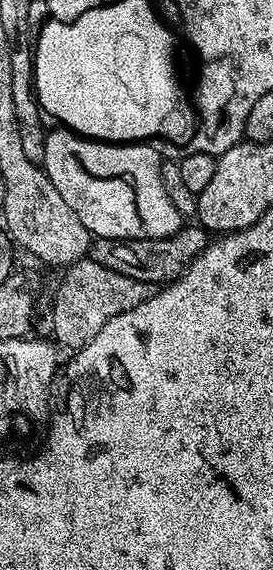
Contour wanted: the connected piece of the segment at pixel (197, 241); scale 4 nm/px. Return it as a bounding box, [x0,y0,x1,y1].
[88,223,207,286]

